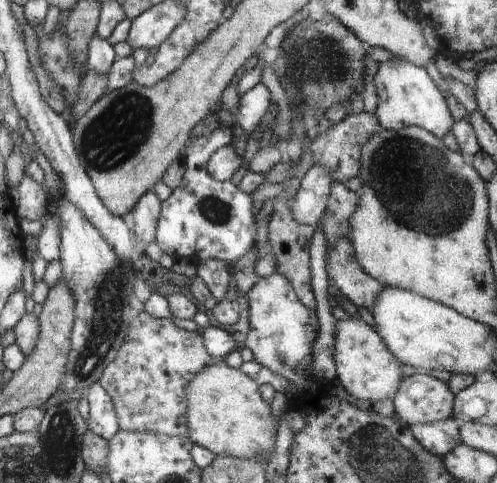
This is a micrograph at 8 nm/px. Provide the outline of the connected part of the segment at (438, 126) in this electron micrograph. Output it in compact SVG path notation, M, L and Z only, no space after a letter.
M389 60L387 63L380 63L374 76L374 84L378 95L374 114L384 129L399 131L409 126L417 126L439 139L443 139L452 130L454 118L450 115L446 99L425 68Z

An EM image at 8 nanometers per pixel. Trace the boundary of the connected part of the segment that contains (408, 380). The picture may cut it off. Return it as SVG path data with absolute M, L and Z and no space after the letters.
M412 374L402 377L393 407L396 418L408 426L432 424L453 419L454 397L446 381L430 375Z

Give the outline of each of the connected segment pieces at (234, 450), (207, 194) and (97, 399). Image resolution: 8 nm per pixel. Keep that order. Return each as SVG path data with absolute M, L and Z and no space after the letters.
M225 359L196 374L184 390L190 442L207 448L215 456L230 455L266 464L274 452L277 429L271 404L262 399L258 387L240 369L230 368Z
M219 126L212 134L200 136L186 146L183 158L186 171L171 195L162 201L156 242L160 250L176 260L221 260L233 264L254 249L255 215L252 196L242 192L232 181L219 181L207 173L210 156L232 143L231 127Z
M95 383L86 391L90 416L87 419L90 432L100 435L108 441L119 431L118 418L115 406L108 393Z

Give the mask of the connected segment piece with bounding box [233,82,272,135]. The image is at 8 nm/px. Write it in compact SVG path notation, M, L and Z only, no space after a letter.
M260 82L239 98L238 114L234 124L239 124L246 134L251 134L270 106L270 91Z

